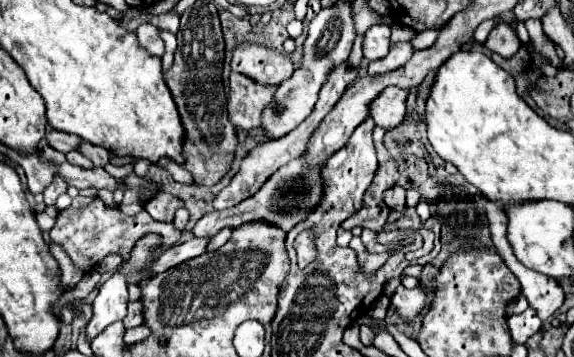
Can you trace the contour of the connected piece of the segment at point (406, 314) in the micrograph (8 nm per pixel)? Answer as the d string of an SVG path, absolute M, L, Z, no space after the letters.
M399 286L397 292L393 294L391 304L395 304L395 308L397 308L401 320L407 324L409 320L413 320L413 318L421 312L421 308L423 308L423 304L425 304L423 286L417 286L417 288L413 288L413 290L407 290L405 286Z

